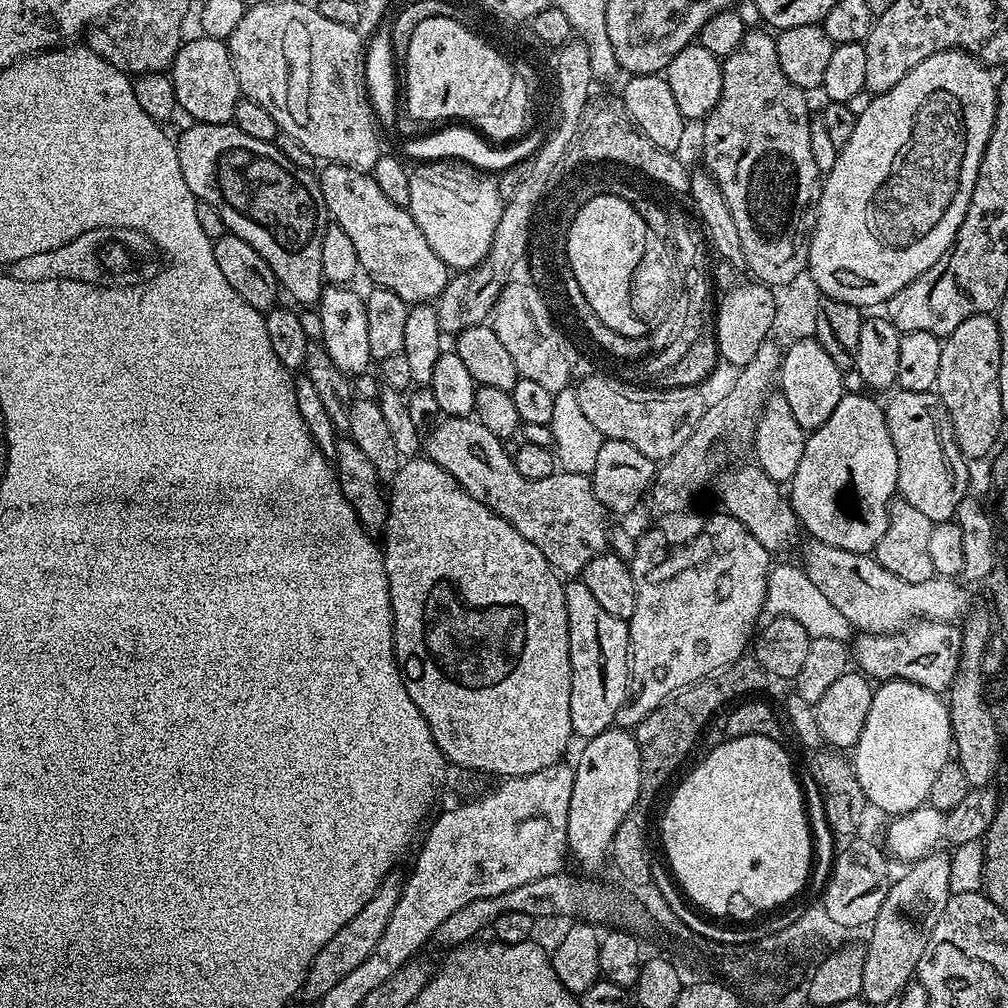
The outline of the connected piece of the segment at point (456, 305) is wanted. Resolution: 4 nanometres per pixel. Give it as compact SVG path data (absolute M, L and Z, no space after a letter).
M522 212L517 215L517 220L506 216L498 222L498 230L494 232L494 242L486 254L486 258L476 268L457 271L449 275L446 286L442 294L436 297L434 307L438 314L438 326L441 333L455 334L462 330L470 330L470 326L478 326L485 323L491 317L492 308L496 305L496 300L500 296L500 291L508 285L509 280L513 279L516 263L523 261L528 254L528 231L530 230L531 220Z

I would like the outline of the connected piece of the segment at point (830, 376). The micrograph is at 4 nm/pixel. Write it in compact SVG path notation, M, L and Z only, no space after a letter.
M816 339L797 340L783 349L783 360L780 364L778 377L779 391L786 398L790 410L798 426L805 430L821 428L834 414L834 406L844 397L844 375L838 366L834 366L830 354L822 350L822 346Z

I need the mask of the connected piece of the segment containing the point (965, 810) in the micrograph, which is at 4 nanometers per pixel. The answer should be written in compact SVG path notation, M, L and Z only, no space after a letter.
M989 786L970 790L966 794L966 798L962 798L962 803L954 806L954 810L949 812L925 806L901 816L891 817L887 821L889 823L887 851L893 857L896 855L898 859L904 860L903 862L911 862L926 858L926 854L939 852L949 846L980 840L988 831L990 822L994 822L994 814L998 807L998 792L995 792L994 789L995 787Z

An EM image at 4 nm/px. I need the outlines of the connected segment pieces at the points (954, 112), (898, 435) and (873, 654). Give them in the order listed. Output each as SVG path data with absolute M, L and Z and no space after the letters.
M945 48L943 52L930 54L914 70L898 82L898 86L890 86L890 90L877 92L872 97L870 106L856 118L854 135L850 142L842 146L836 154L834 170L830 170L823 177L820 185L820 201L816 211L816 228L812 232L812 241L808 251L807 271L813 276L814 282L820 291L821 297L853 304L861 310L872 310L875 304L887 305L889 298L898 294L902 286L914 282L918 274L930 270L942 254L946 254L956 240L958 230L966 218L966 210L970 206L970 198L974 194L974 182L978 179L978 170L982 162L982 154L986 150L986 142L990 142L992 127L996 121L996 89L998 87L997 77L992 77L989 65L981 62L973 53L963 51L959 48Z
M935 391L891 393L884 408L884 417L898 454L898 482L896 490L899 499L910 502L921 514L926 514L933 524L952 520L958 510L958 502L964 499L964 483L968 480L966 458L956 444L954 430L947 412Z
M917 620L899 632L886 634L865 632L857 635L855 642L855 667L873 681L905 680L941 694L947 693L954 682L962 650L960 628L947 620Z

